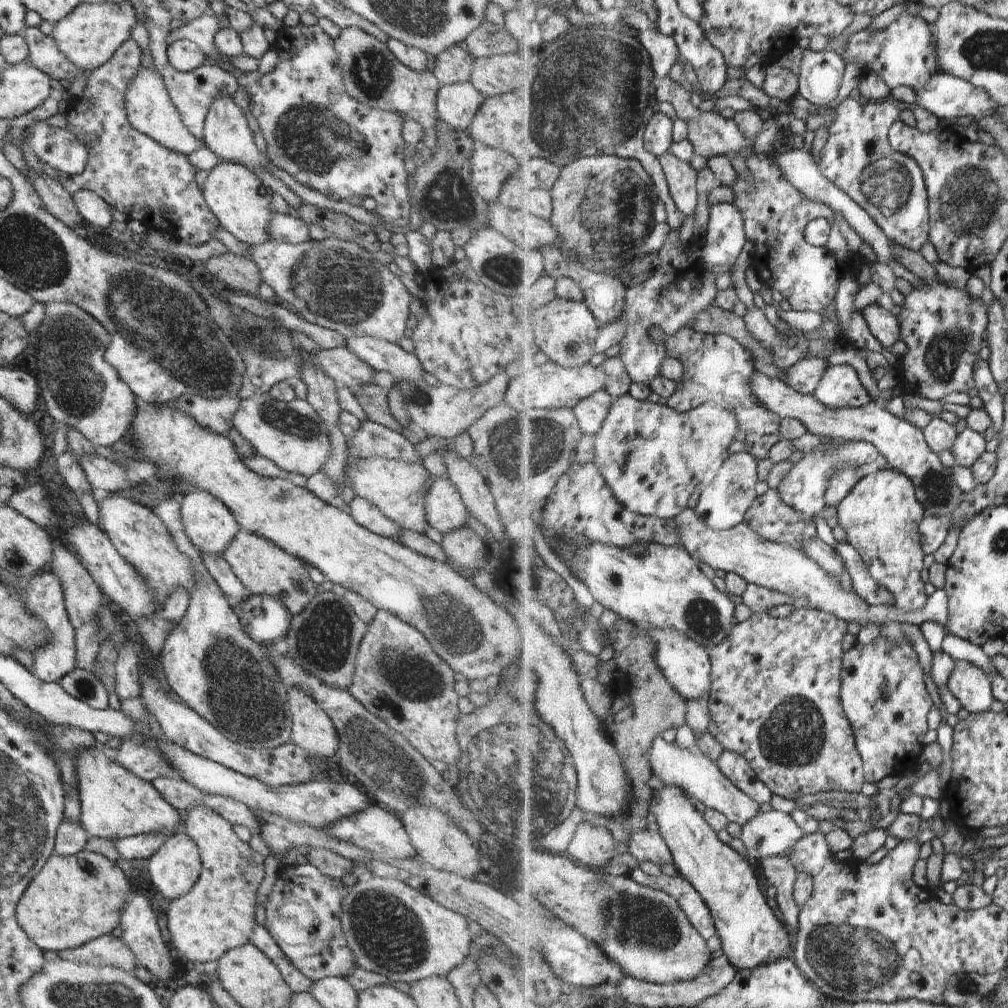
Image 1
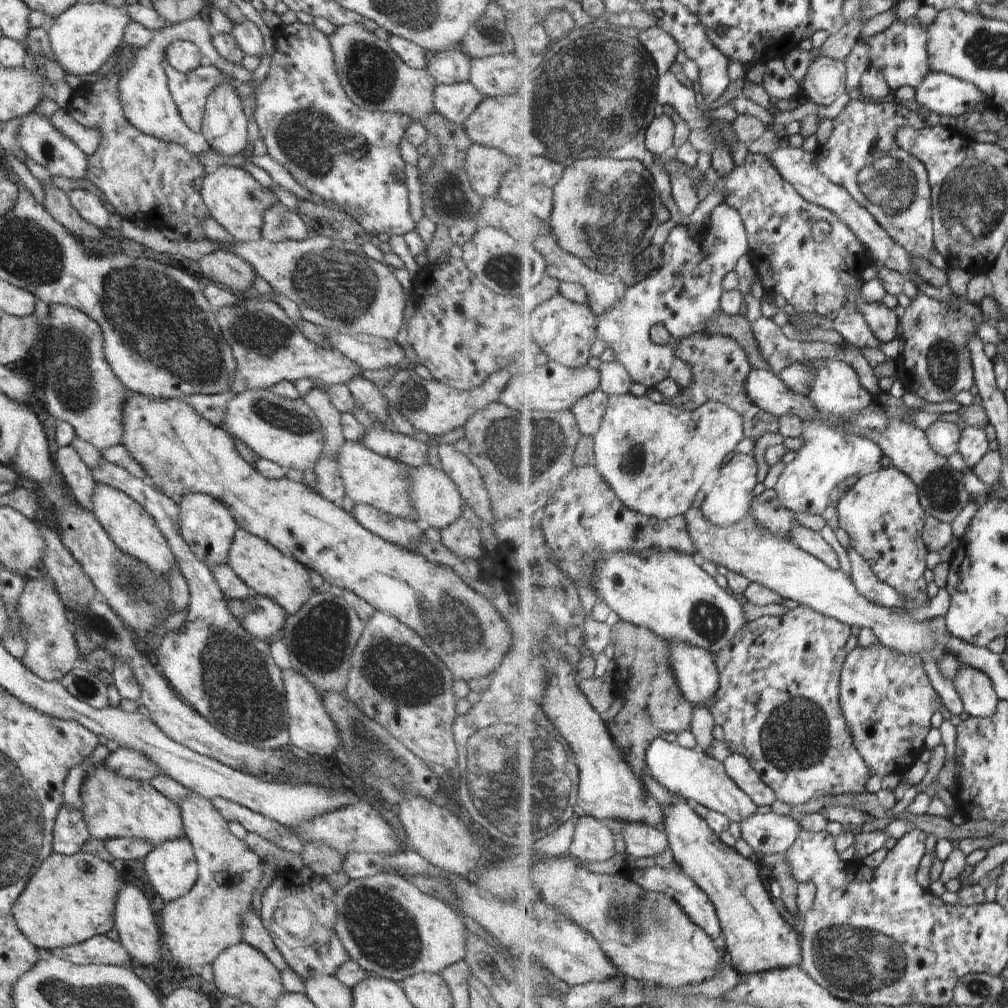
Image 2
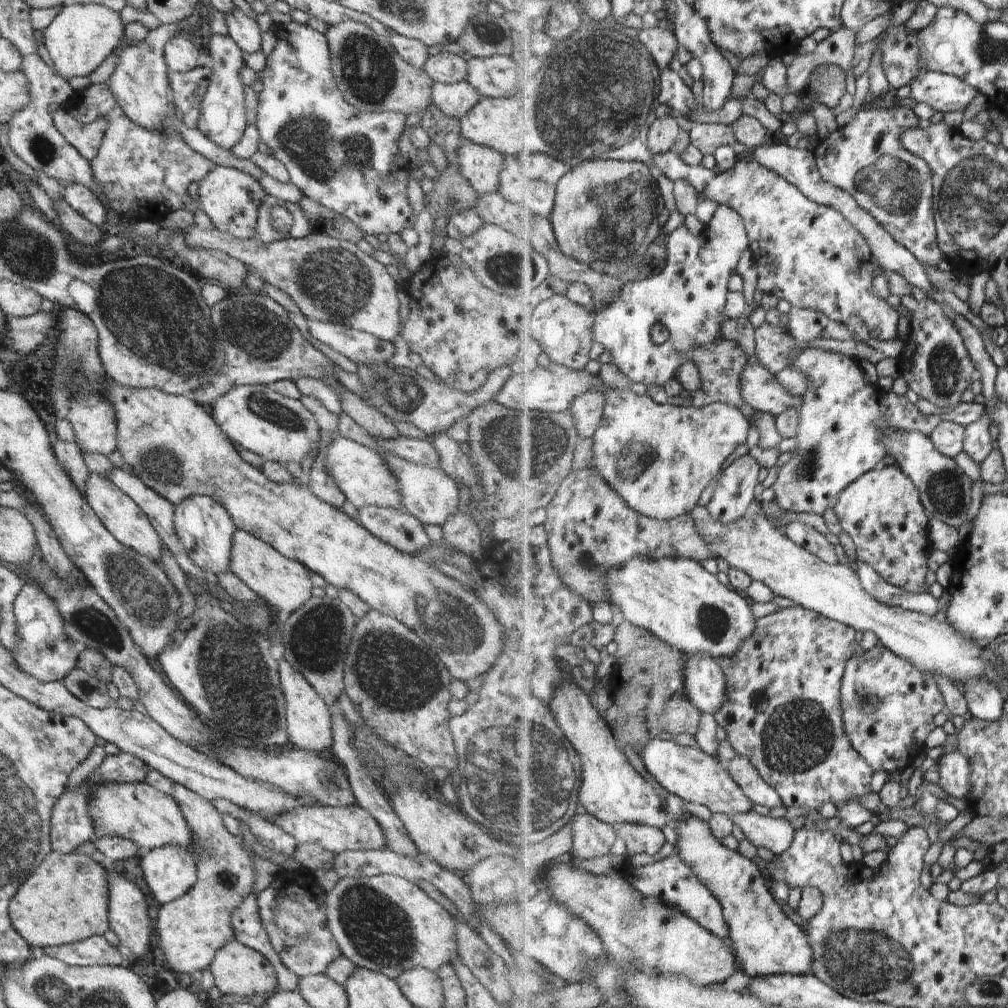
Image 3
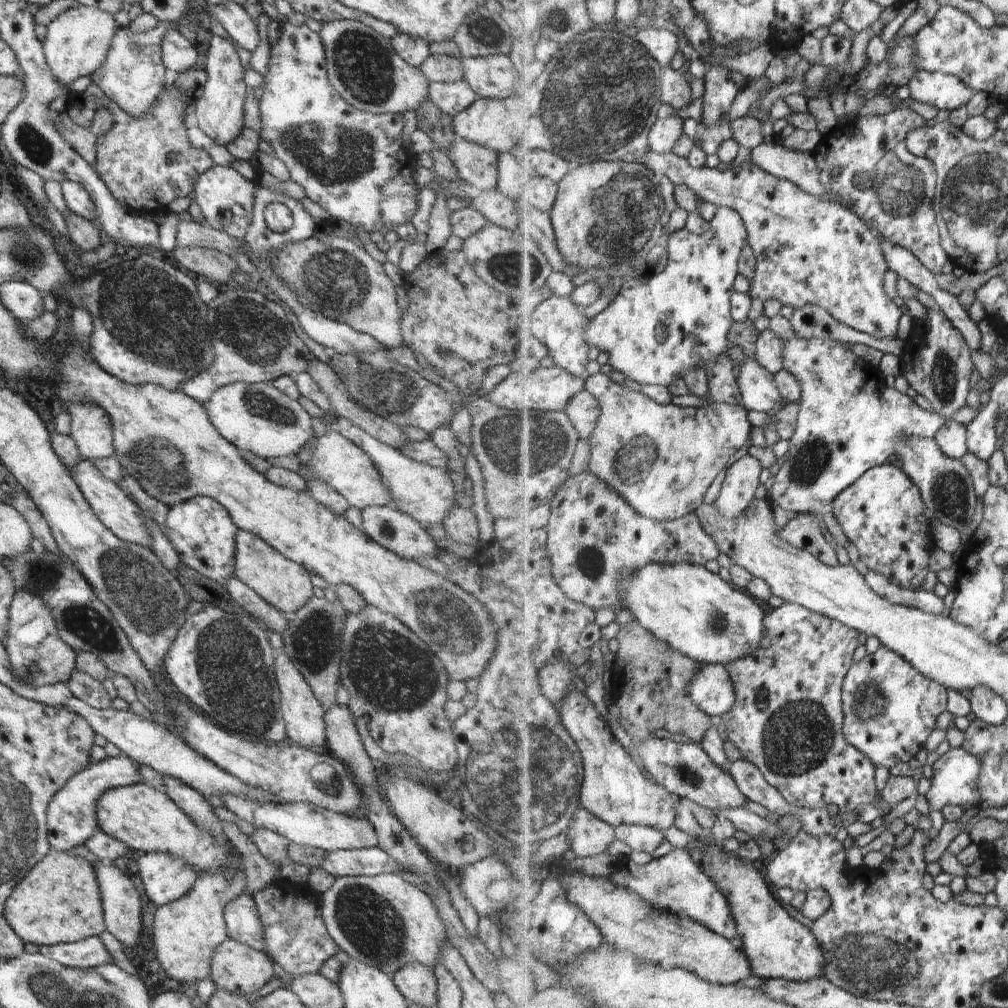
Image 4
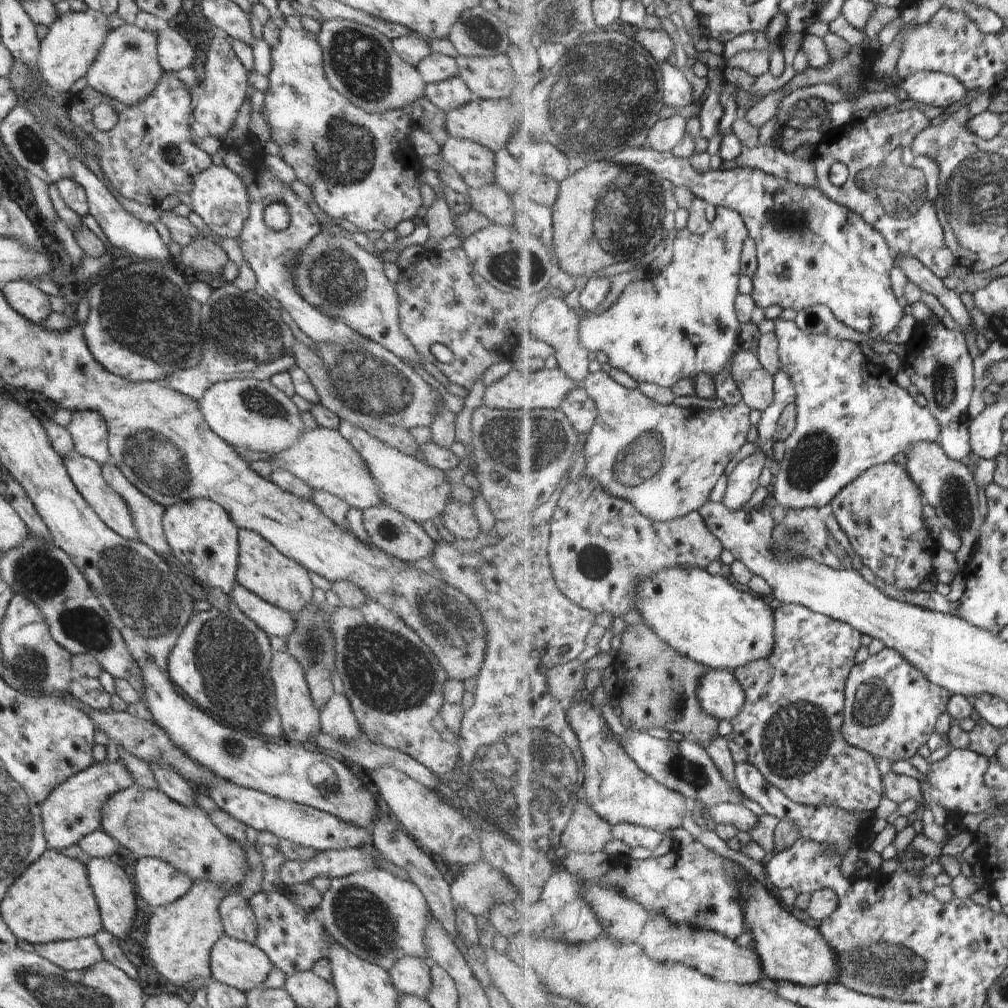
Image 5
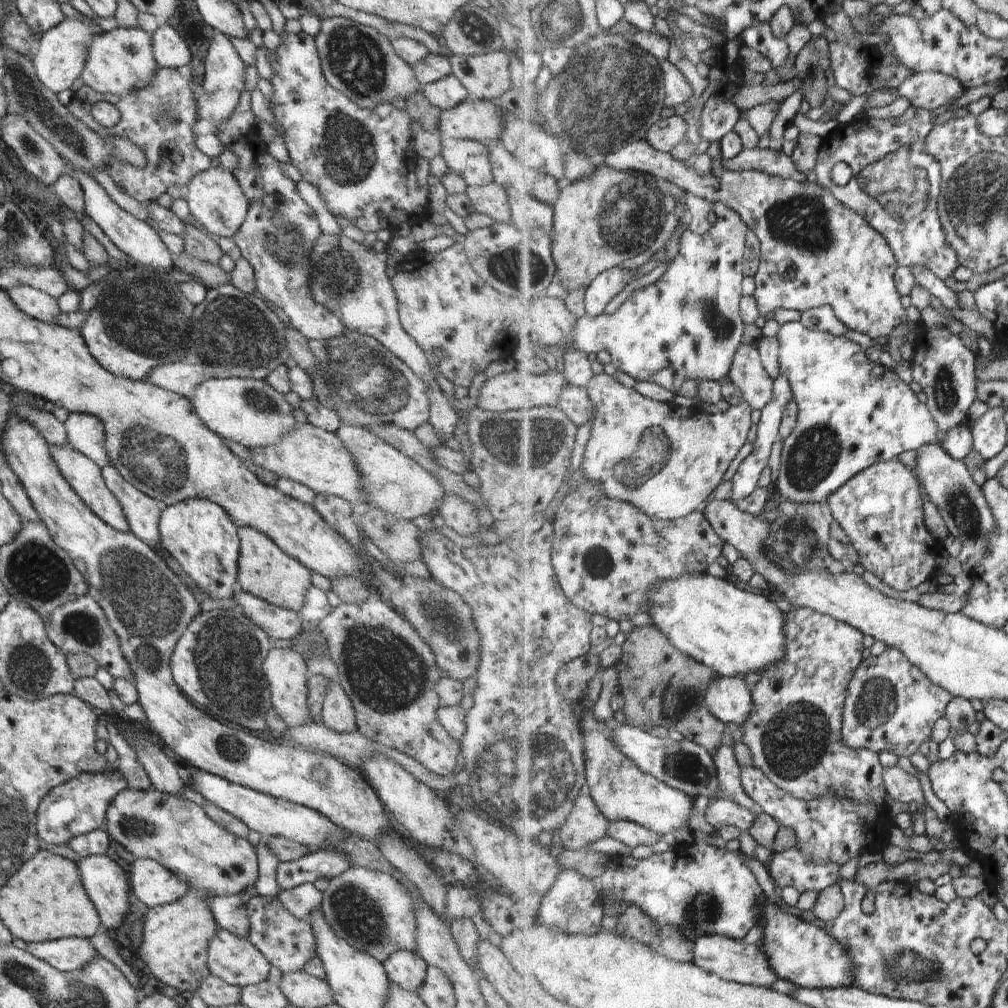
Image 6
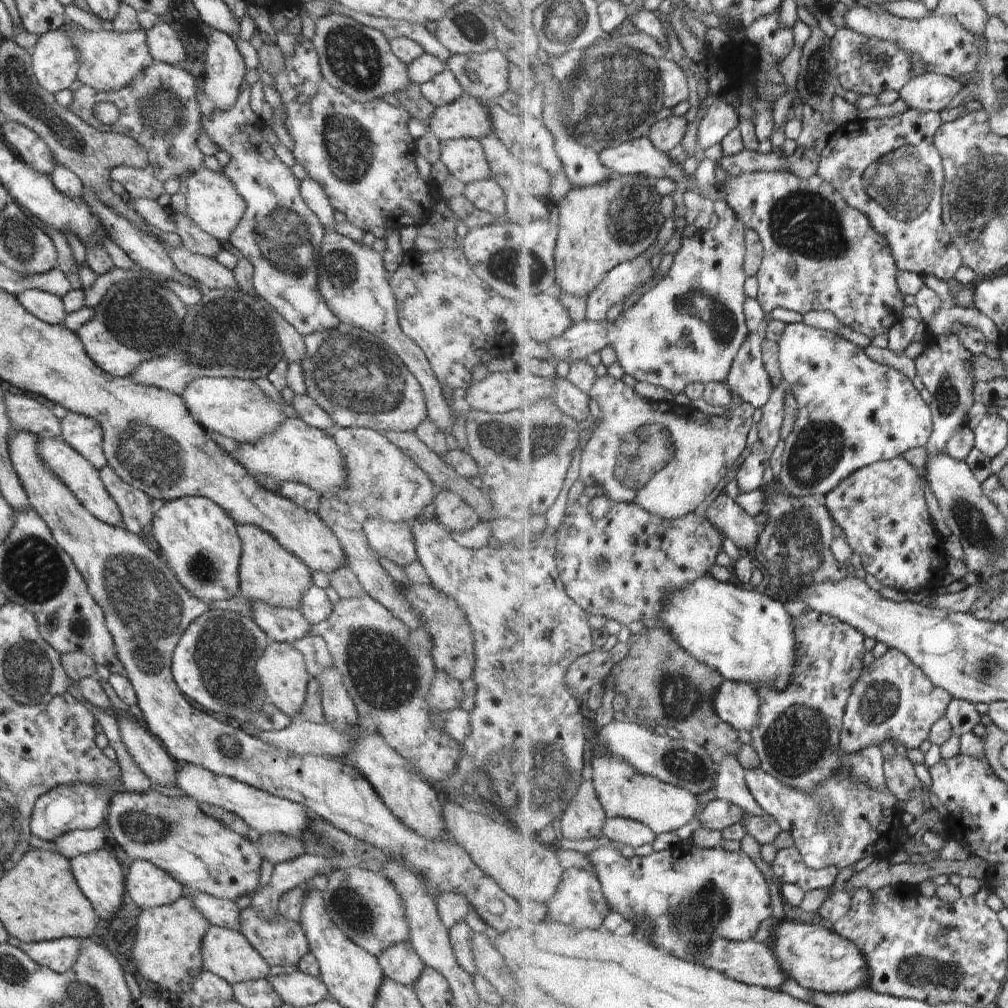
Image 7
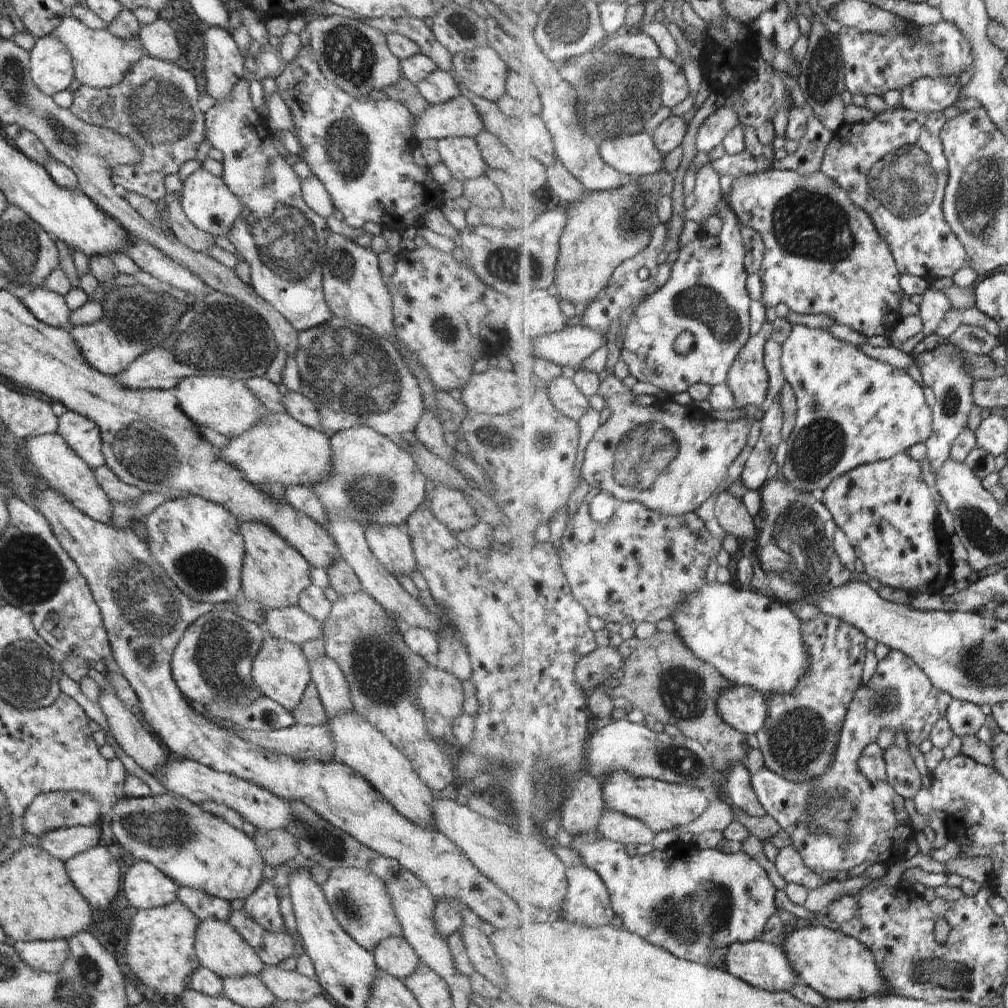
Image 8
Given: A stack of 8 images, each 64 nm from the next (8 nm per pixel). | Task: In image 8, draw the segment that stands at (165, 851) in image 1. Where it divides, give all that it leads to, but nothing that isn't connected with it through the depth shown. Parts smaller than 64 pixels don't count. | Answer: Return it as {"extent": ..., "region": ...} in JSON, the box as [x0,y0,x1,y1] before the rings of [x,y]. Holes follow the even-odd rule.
{"extent":[124,861,179,909],"region":[[[135,861],[126,876],[124,890],[130,906],[136,909],[150,909],[167,906],[176,901],[179,886],[145,861]]]}

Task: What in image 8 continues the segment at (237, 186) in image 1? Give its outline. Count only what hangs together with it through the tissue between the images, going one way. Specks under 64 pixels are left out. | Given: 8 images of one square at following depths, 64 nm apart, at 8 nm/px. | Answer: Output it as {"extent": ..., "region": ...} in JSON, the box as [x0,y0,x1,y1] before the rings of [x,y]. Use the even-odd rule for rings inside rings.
{"extent":[181,167,243,237],"region":[[[200,167],[184,180],[183,187],[181,208],[190,222],[212,237],[226,237],[243,209],[241,201],[227,188],[223,179]]]}

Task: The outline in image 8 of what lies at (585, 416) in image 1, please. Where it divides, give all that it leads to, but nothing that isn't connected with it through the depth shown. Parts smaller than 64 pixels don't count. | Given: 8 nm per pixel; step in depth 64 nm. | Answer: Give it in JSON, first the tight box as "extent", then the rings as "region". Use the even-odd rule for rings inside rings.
{"extent":[548,377,592,421],"region":[[[560,377],[548,384],[550,399],[567,416],[580,421],[592,408],[590,399],[573,379]]]}

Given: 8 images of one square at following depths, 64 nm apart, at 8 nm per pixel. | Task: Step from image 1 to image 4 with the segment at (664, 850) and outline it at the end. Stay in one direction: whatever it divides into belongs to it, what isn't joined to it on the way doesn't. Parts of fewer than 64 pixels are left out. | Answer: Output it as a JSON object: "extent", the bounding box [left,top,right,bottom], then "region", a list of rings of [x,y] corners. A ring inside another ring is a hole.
{"extent":[617,824,666,854],"region":[[[623,824],[617,827],[617,838],[630,845],[632,850],[652,854],[662,846],[666,834],[658,828],[646,825]]]}

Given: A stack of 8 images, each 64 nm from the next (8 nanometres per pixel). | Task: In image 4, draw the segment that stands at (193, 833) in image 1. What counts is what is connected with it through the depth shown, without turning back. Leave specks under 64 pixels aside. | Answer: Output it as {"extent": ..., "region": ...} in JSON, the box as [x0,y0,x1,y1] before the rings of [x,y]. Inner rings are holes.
{"extent":[154,777,246,982],"region":[[[164,777],[165,790],[164,792],[178,805],[178,808],[190,817],[190,820],[198,825],[203,831],[213,835],[213,837],[227,845],[234,848],[234,855],[230,855],[227,860],[225,867],[210,869],[209,871],[198,871],[197,879],[195,880],[194,886],[187,892],[182,898],[175,900],[174,902],[159,906],[154,914],[154,945],[156,945],[157,955],[159,964],[164,966],[164,972],[168,974],[169,978],[174,978],[178,982],[200,982],[211,976],[211,960],[214,954],[214,949],[224,942],[229,937],[227,924],[225,923],[224,907],[234,899],[237,899],[246,890],[246,873],[244,873],[244,866],[242,863],[241,855],[238,850],[231,844],[220,821],[213,811],[213,805],[211,800],[204,798],[199,792],[196,792],[193,788],[190,788],[187,784],[184,784],[181,780]]]}

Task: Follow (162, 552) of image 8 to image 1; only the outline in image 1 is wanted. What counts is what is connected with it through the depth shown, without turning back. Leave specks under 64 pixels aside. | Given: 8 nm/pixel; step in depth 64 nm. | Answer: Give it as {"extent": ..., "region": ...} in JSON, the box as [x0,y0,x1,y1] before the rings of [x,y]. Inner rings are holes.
{"extent":[178,490,241,555],"region":[[[202,490],[190,491],[185,497],[178,500],[180,504],[181,521],[184,532],[190,542],[200,554],[220,555],[228,548],[230,541],[241,529],[233,512],[218,498]]]}

